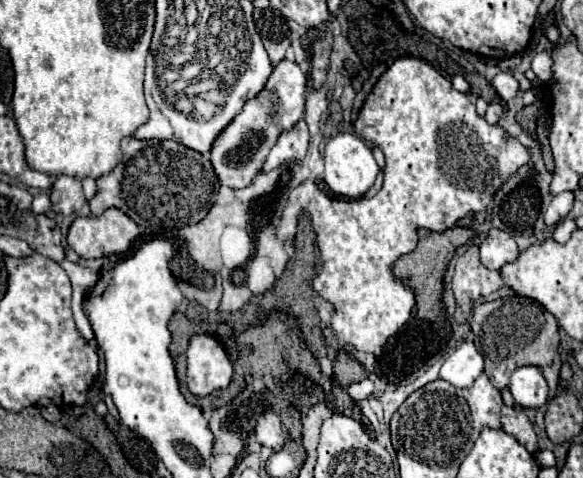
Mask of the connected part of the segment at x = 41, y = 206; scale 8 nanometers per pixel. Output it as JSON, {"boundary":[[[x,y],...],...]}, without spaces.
{"boundary":[[[36,195],[30,209],[38,215],[38,213],[48,213],[50,211],[50,197],[48,195]]]}

